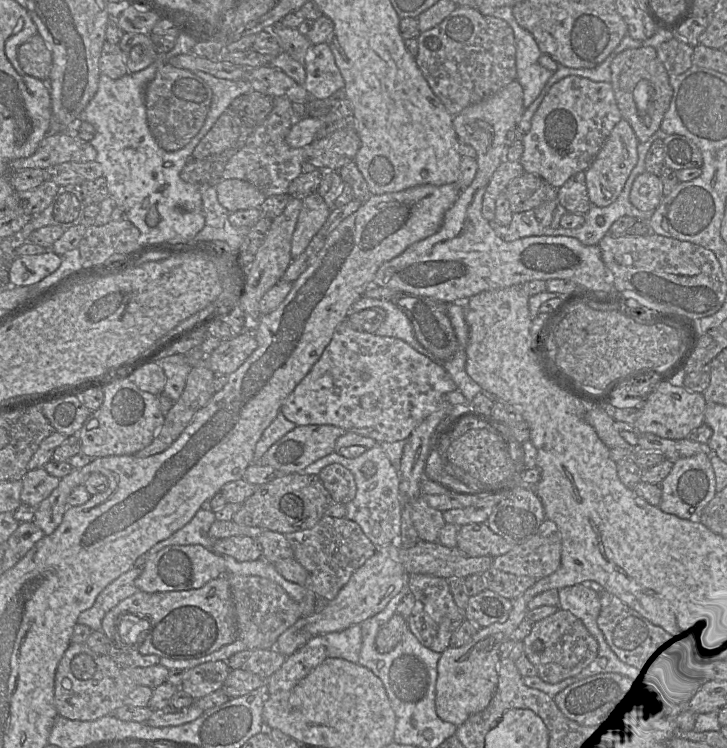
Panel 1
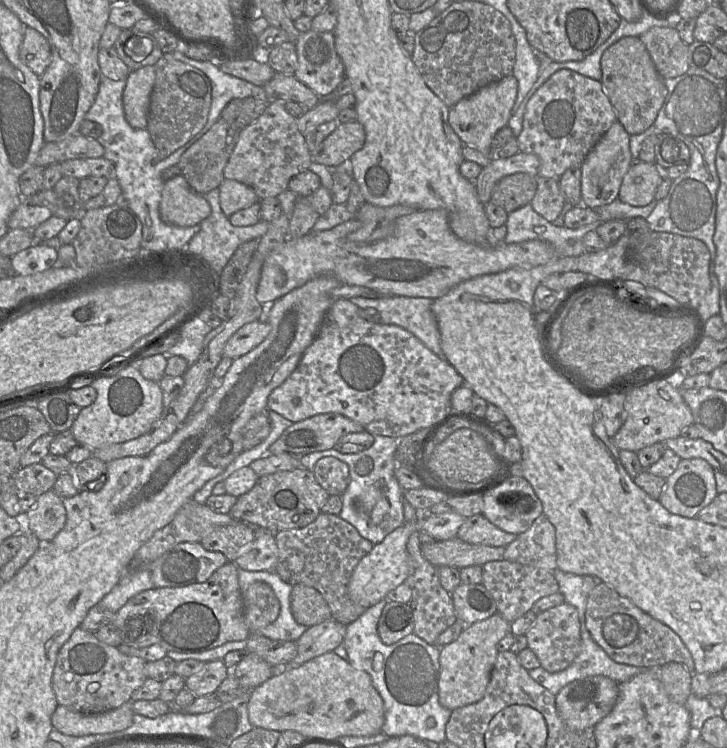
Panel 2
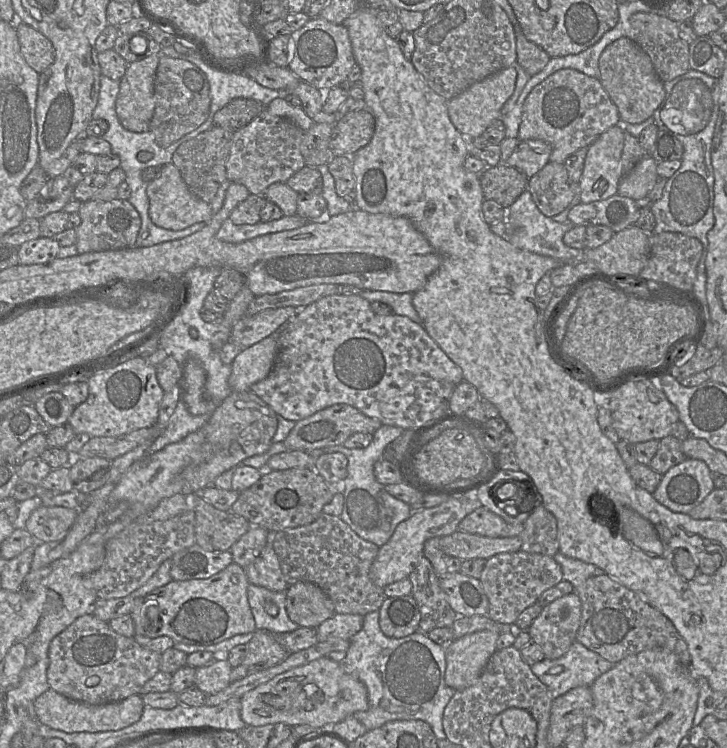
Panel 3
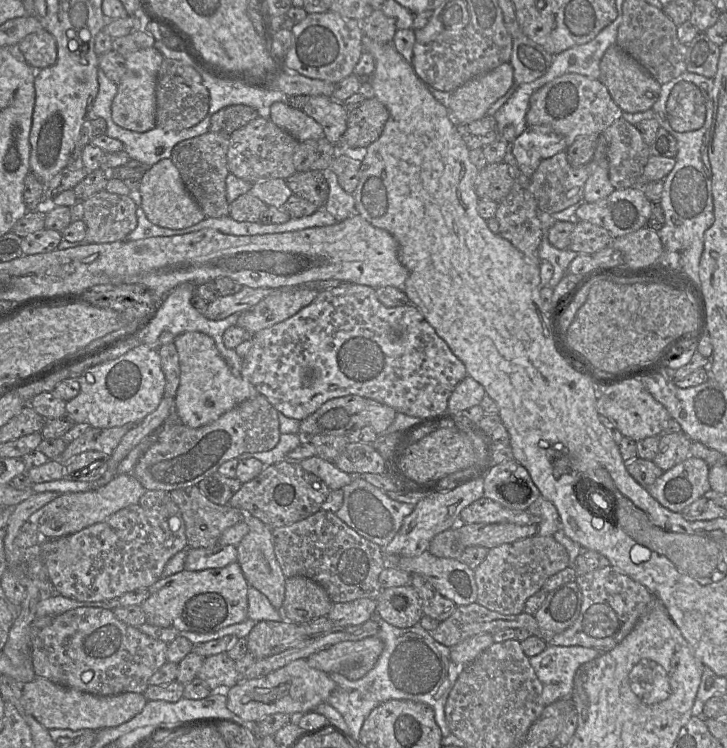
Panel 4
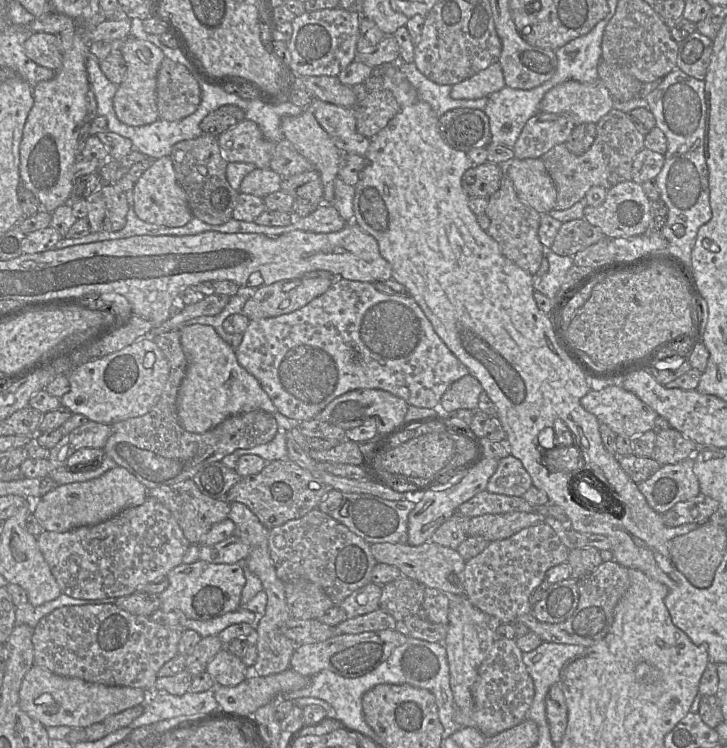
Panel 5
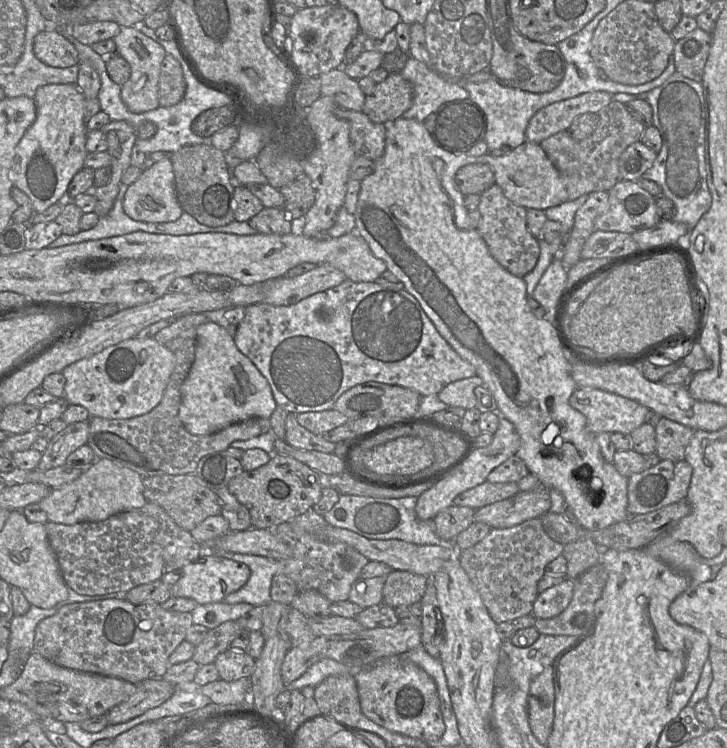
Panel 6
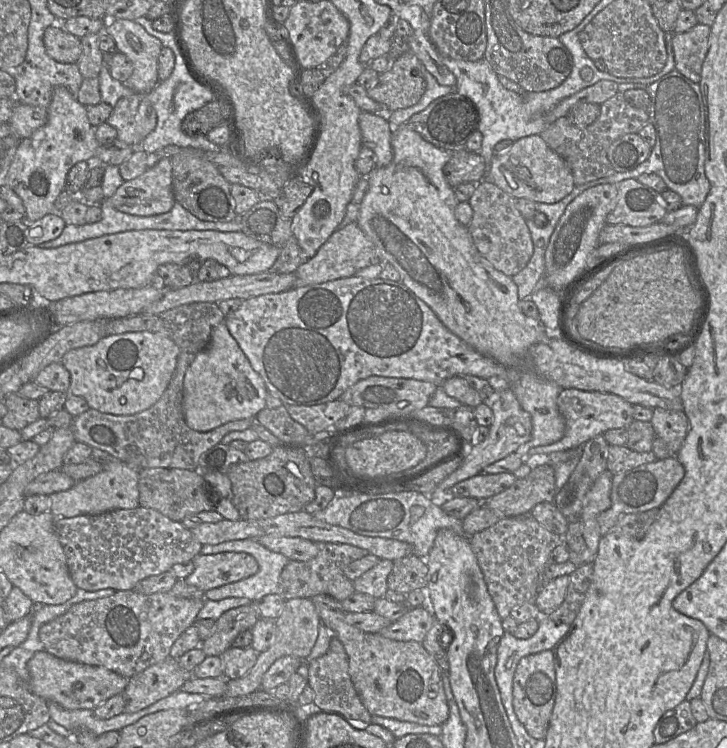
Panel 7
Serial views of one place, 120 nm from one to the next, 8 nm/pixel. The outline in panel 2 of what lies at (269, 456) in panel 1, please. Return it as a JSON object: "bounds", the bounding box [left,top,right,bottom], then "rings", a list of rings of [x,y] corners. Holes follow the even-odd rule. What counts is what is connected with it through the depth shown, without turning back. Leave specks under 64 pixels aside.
{"bounds":[268,414,363,459],"rings":[[[319,414],[292,423],[269,447],[268,453],[300,459],[313,452],[333,449],[344,435],[363,431],[360,424],[341,414]]]}

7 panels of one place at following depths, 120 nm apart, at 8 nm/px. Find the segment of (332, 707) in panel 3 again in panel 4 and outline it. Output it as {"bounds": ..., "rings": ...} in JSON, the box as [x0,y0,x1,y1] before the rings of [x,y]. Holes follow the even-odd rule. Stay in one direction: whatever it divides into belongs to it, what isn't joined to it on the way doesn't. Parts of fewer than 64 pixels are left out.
{"bounds":[225,659,336,727],"rings":[[[298,659],[257,679],[242,679],[225,690],[227,708],[237,717],[235,722],[247,727],[276,713],[305,714],[325,703],[336,684],[323,671],[310,667],[306,659]]]}

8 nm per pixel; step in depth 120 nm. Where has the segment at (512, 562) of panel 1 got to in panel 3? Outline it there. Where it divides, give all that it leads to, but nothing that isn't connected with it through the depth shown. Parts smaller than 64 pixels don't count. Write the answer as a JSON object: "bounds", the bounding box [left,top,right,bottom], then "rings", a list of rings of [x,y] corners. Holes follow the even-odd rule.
{"bounds":[520,504,559,557],"rings":[[[542,504],[533,510],[523,526],[520,550],[551,557],[559,551],[556,518]]]}

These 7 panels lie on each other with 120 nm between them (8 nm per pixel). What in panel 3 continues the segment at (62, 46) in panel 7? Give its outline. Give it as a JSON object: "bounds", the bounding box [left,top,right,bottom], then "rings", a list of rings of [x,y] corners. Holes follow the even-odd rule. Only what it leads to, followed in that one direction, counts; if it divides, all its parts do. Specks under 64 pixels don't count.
{"bounds":[16,22,54,73],"rings":[[[16,22],[20,51],[27,64],[37,73],[44,72],[54,62],[51,41],[33,27]]]}

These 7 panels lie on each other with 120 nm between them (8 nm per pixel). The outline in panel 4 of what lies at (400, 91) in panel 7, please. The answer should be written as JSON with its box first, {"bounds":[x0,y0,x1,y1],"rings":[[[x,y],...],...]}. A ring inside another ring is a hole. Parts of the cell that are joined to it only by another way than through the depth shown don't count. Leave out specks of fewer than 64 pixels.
{"bounds":[339,98,388,151],"rings":[[[377,98],[365,99],[360,106],[348,112],[339,151],[366,149],[380,137],[388,118],[387,108]]]}

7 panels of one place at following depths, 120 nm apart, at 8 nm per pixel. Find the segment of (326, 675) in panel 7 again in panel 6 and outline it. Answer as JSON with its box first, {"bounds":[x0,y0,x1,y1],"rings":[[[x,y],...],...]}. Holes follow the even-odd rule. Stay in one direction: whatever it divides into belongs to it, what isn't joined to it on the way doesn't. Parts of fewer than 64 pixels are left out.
{"bounds":[314,676,362,728],"rings":[[[329,676],[314,688],[320,714],[332,717],[348,728],[356,728],[362,711],[354,676]]]}

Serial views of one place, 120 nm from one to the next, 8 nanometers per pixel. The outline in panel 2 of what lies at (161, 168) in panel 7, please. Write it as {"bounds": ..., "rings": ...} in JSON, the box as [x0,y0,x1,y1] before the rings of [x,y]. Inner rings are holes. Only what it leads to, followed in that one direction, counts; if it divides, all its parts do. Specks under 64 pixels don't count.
{"bounds":[159,175,211,227],"rings":[[[183,175],[174,176],[164,182],[159,205],[161,219],[168,224],[190,227],[200,224],[211,214],[211,206],[204,195],[197,193]]]}

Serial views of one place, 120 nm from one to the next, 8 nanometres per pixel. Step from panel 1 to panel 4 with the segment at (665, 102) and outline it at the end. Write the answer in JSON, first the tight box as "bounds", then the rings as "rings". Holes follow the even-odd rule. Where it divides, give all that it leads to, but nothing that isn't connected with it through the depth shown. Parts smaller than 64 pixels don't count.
{"bounds":[599,46,661,113],"rings":[[[610,46],[600,61],[599,81],[605,85],[614,103],[627,113],[647,111],[657,101],[661,84],[659,84],[635,59],[619,46]]]}

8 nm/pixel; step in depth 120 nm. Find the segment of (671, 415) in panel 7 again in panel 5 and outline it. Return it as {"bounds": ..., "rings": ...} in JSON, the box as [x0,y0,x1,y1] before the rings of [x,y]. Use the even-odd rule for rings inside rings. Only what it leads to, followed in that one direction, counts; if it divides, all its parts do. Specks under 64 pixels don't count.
{"bounds":[652,427,699,465],"rings":[[[670,427],[656,436],[652,458],[660,465],[676,464],[699,450],[699,446],[678,430]]]}

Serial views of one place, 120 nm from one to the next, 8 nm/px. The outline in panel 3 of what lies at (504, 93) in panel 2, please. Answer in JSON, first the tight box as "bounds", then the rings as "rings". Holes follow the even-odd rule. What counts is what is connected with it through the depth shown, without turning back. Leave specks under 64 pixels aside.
{"bounds":[447,66,517,142],"rings":[[[510,66],[472,84],[448,100],[447,109],[450,121],[469,142],[480,136],[494,120],[501,119],[501,108],[513,94],[517,76],[516,68]]]}

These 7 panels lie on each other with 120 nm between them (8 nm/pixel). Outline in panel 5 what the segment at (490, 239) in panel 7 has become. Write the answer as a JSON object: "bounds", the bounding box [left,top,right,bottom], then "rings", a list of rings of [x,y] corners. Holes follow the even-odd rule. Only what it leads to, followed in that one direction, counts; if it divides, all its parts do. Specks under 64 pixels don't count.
{"bounds":[485,175,546,276],"rings":[[[503,175],[499,189],[488,198],[485,214],[490,219],[486,233],[498,243],[502,254],[534,276],[546,252],[546,248],[538,237],[541,214],[518,198],[512,181],[505,175]]]}

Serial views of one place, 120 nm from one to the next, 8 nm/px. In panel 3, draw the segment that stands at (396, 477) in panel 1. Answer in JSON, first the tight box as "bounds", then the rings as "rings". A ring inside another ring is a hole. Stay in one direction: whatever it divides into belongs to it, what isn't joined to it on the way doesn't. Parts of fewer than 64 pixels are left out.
{"bounds":[309,425,412,547],"rings":[[[381,425],[372,434],[372,440],[365,448],[348,449],[344,446],[331,446],[316,449],[309,453],[309,467],[313,467],[317,458],[325,453],[340,452],[347,459],[347,475],[336,491],[343,494],[343,509],[339,518],[344,521],[360,538],[378,547],[384,545],[392,536],[397,525],[410,517],[412,508],[407,503],[391,496],[385,487],[377,482],[374,475],[374,464],[383,457],[385,447],[403,433],[396,426]]]}

